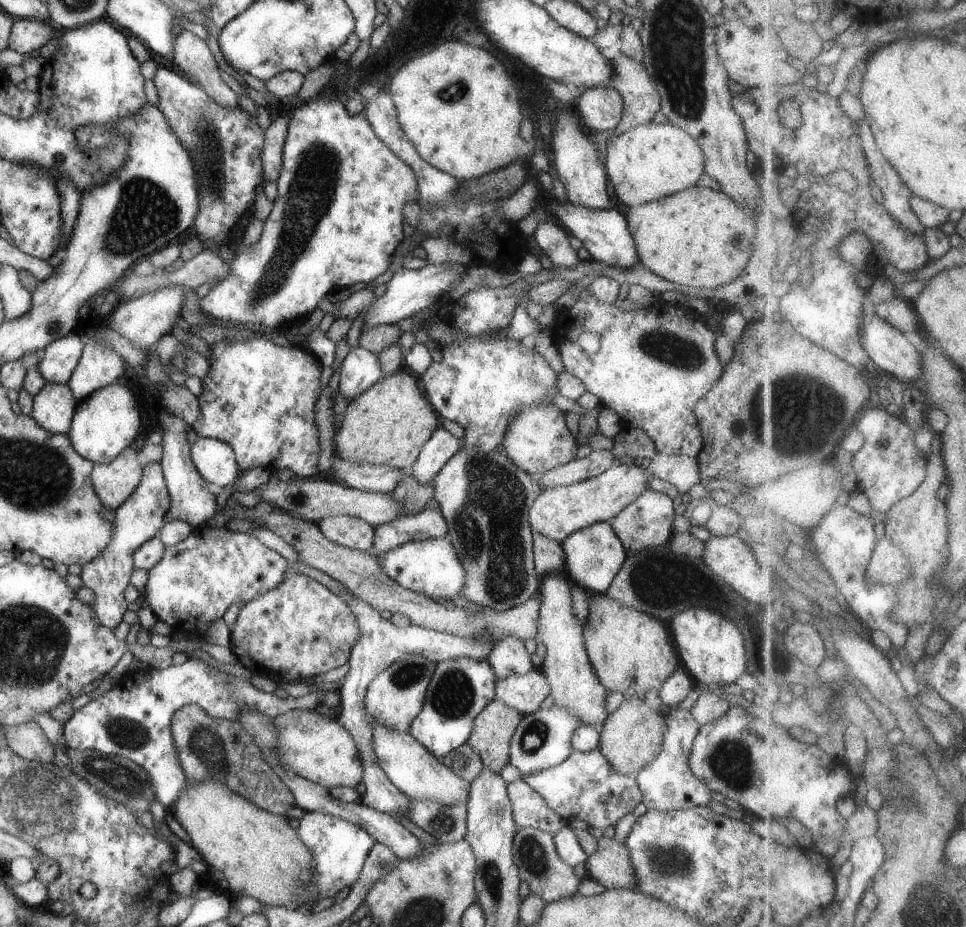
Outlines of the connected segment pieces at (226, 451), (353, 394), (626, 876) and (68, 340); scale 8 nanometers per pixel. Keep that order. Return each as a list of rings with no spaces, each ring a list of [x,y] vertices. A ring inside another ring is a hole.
[[[198,437],[191,445],[191,457],[200,476],[210,484],[224,488],[242,476],[233,448],[224,441]]]
[[[360,345],[356,346],[356,348],[352,347],[341,364],[342,368],[339,390],[342,391],[344,396],[349,398],[349,402],[353,398],[356,398],[361,392],[364,392],[367,388],[376,384],[376,381],[382,380],[385,377],[378,355],[375,355],[372,351],[362,348]]]
[[[600,837],[597,840],[596,852],[590,855],[585,862],[585,870],[587,876],[597,880],[605,889],[634,889],[637,883],[635,880],[635,872],[627,846],[614,838]]]
[[[80,330],[71,332],[68,336],[55,340],[52,344],[49,344],[45,348],[44,358],[40,360],[37,367],[40,369],[42,376],[47,380],[48,383],[67,383],[80,360],[84,339],[81,335]]]

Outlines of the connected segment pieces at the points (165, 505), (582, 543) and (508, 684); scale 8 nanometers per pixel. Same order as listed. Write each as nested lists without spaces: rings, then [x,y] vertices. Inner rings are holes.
[[[148,463],[143,470],[142,480],[136,487],[136,490],[115,510],[115,523],[111,530],[112,536],[110,544],[88,564],[81,567],[81,573],[79,574],[82,579],[83,586],[90,588],[96,595],[96,602],[90,605],[99,621],[108,628],[114,630],[118,624],[122,621],[122,616],[127,610],[128,602],[124,596],[125,588],[131,583],[130,575],[135,569],[133,567],[132,553],[140,548],[141,544],[144,544],[147,540],[150,540],[154,536],[158,536],[160,530],[164,526],[164,515],[169,509],[171,498],[163,477],[163,469],[161,463]]]
[[[609,521],[577,530],[567,536],[561,545],[565,554],[564,570],[570,576],[572,585],[577,585],[590,594],[605,594],[628,555]]]
[[[540,668],[523,675],[508,675],[495,680],[495,698],[523,715],[536,712],[550,691],[549,680]]]

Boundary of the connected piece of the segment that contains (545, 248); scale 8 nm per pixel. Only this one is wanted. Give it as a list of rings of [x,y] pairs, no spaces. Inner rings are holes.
[[[541,221],[533,236],[541,252],[557,267],[570,268],[579,261],[577,252],[570,246],[570,236],[556,221]]]

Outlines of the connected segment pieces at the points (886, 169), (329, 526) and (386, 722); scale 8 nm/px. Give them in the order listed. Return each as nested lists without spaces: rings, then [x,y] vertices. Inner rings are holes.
[[[867,116],[859,125],[859,133],[863,140],[863,147],[867,152],[867,159],[873,170],[873,180],[882,190],[886,208],[897,218],[897,221],[908,225],[914,232],[925,236],[926,225],[913,206],[915,192],[908,186],[904,177],[898,172],[893,162],[882,152],[875,130],[869,123]]]
[[[348,515],[324,517],[317,522],[320,532],[330,541],[343,547],[373,554],[374,529],[368,521]]]
[[[404,655],[385,668],[368,685],[364,706],[368,718],[399,733],[408,733],[411,722],[420,714],[436,663],[420,655]]]

